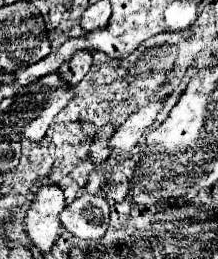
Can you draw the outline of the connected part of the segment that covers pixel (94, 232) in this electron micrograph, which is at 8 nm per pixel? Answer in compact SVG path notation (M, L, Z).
M82 195L74 203L66 205L60 213L62 225L78 239L96 241L104 237L108 227L110 205L98 195Z

